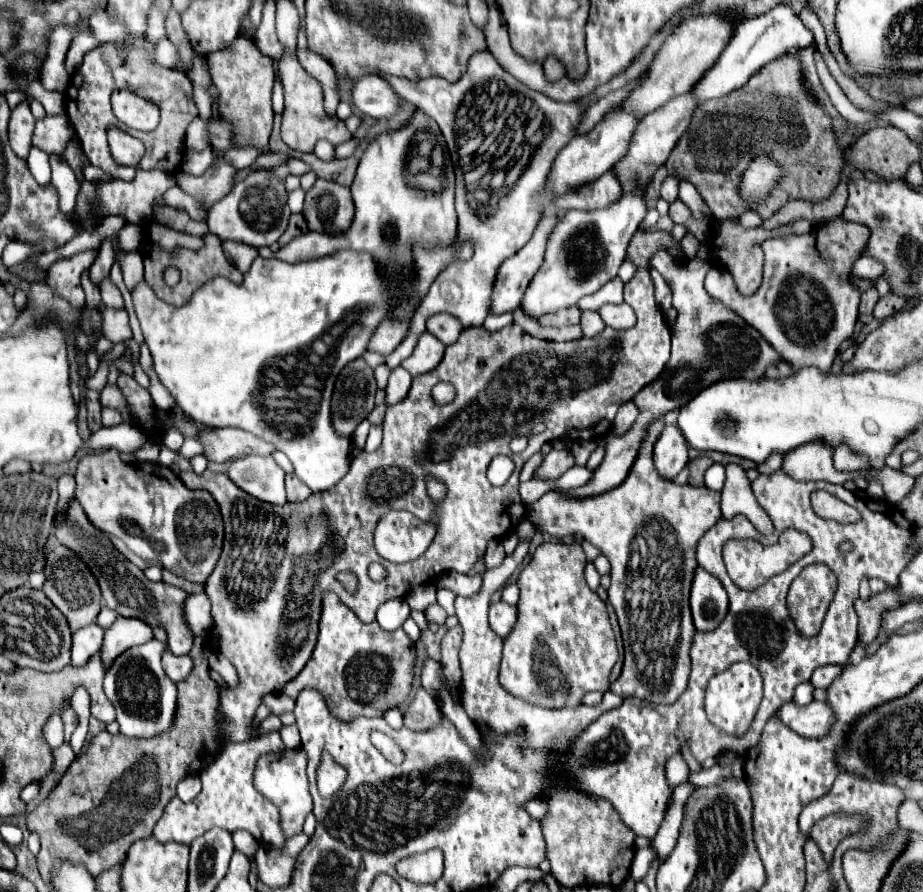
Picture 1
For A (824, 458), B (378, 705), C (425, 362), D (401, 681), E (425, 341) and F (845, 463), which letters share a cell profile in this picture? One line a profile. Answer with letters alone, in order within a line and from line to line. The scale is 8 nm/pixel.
A
B D
C E
F

